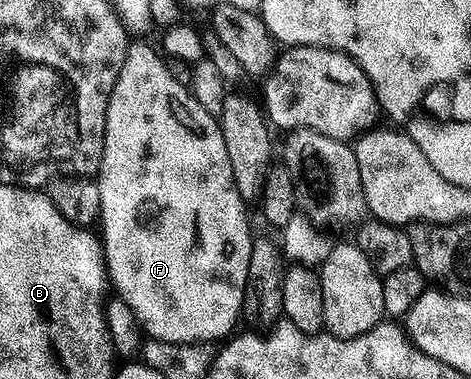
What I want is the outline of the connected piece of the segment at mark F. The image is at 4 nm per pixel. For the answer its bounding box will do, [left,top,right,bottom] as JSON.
[97,45,253,344]

